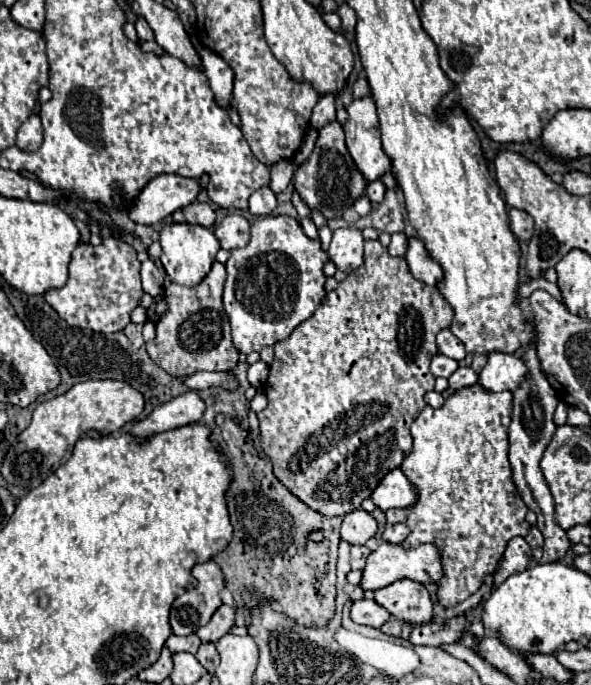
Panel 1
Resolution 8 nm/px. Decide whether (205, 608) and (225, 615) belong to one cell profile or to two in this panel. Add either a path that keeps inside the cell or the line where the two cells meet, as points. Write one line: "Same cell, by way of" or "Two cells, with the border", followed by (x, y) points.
Two cells, with the border (196, 633), (199, 628), (210, 622), (212, 615), (223, 605)

